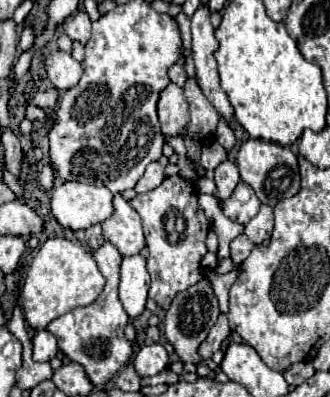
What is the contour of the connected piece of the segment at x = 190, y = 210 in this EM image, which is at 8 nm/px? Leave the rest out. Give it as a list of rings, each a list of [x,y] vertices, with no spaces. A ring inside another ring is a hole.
[[[168,176],[158,188],[136,194],[130,200],[130,206],[140,214],[146,244],[150,250],[148,256],[148,272],[152,276],[150,298],[162,306],[164,310],[176,296],[176,292],[196,284],[202,278],[200,258],[206,250],[206,234],[210,230],[210,222],[198,206],[198,192],[194,186],[186,184],[180,176]]]

